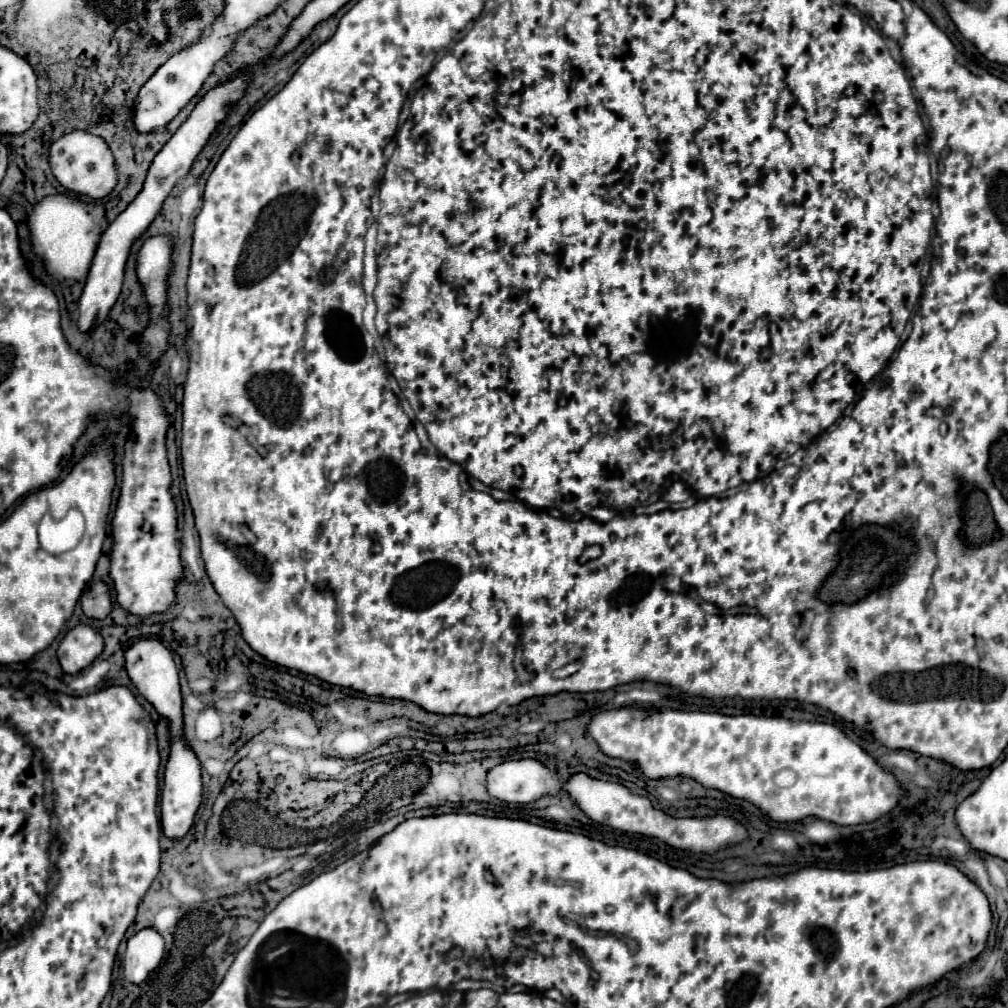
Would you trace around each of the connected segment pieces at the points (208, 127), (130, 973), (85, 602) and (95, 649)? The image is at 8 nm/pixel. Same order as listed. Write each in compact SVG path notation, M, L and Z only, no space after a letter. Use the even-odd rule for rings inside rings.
M240 73L234 79L224 81L222 85L208 91L198 101L196 109L190 113L186 123L172 135L172 139L156 155L156 159L150 165L150 171L148 171L148 177L146 177L146 183L144 183L144 189L140 191L140 195L128 205L128 209L124 213L120 213L112 221L112 225L102 235L102 241L98 245L98 251L94 255L94 261L92 261L92 267L90 267L90 273L88 273L88 279L86 279L86 287L84 287L82 297L78 301L78 311L80 311L78 329L90 331L108 317L108 311L112 309L114 301L120 295L120 285L122 285L122 279L124 279L124 265L126 265L128 251L130 251L134 239L138 239L140 233L154 221L156 213L160 211L160 205L164 203L164 199L168 197L168 193L176 185L176 181L182 179L190 171L196 155L206 145L206 141L214 133L216 125L226 117L226 113L230 109L230 103L238 101L244 95L244 87L246 87L246 75Z
M148 927L134 933L128 939L128 949L124 955L124 975L130 983L142 983L150 971L158 967L164 955L162 935Z
M92 581L92 585L80 597L80 603L86 615L96 615L98 619L106 617L112 611L110 585L104 581Z
M76 625L70 629L58 647L58 659L66 673L78 673L90 665L104 649L102 635L90 625Z

